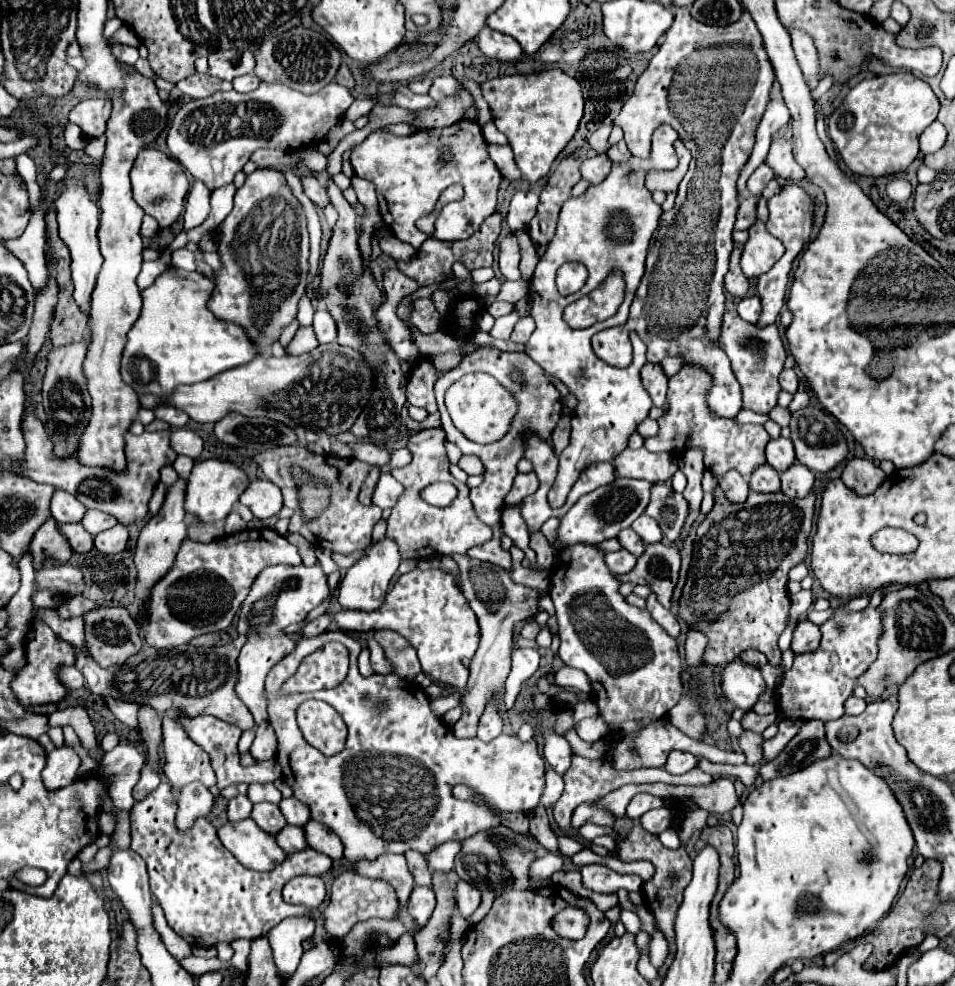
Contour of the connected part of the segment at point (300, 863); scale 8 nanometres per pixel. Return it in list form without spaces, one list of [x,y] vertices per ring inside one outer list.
[[[161,782],[145,800],[135,802],[131,808],[131,850],[135,850],[145,862],[149,870],[149,882],[151,892],[157,898],[159,906],[165,912],[167,924],[191,946],[215,946],[217,942],[233,942],[237,938],[259,938],[265,936],[273,926],[277,926],[287,916],[309,916],[311,910],[305,906],[291,906],[283,902],[281,890],[287,884],[287,880],[303,874],[323,874],[331,870],[333,860],[325,854],[307,848],[301,852],[293,852],[287,856],[283,864],[279,864],[271,872],[255,872],[245,868],[237,862],[237,858],[219,842],[217,828],[207,822],[205,818],[199,818],[195,826],[189,832],[179,832],[175,828],[175,810],[177,810],[177,796],[171,790],[169,782]]]

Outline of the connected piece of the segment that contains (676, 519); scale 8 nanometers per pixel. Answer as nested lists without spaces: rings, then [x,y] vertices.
[[[653,484],[651,486],[651,502],[647,504],[645,514],[657,518],[665,540],[673,542],[685,524],[689,506],[681,494],[677,494],[669,484]]]

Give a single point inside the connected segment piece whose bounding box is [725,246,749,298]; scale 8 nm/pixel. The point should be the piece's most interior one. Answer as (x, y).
(735, 281)

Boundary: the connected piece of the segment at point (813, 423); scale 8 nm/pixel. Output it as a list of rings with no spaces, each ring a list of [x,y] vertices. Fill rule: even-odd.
[[[809,406],[809,408],[793,412],[789,430],[791,430],[791,440],[795,444],[797,460],[813,472],[829,472],[847,458],[847,452],[849,452],[847,438],[843,430],[839,428],[837,420],[831,414],[827,414],[823,408]]]

